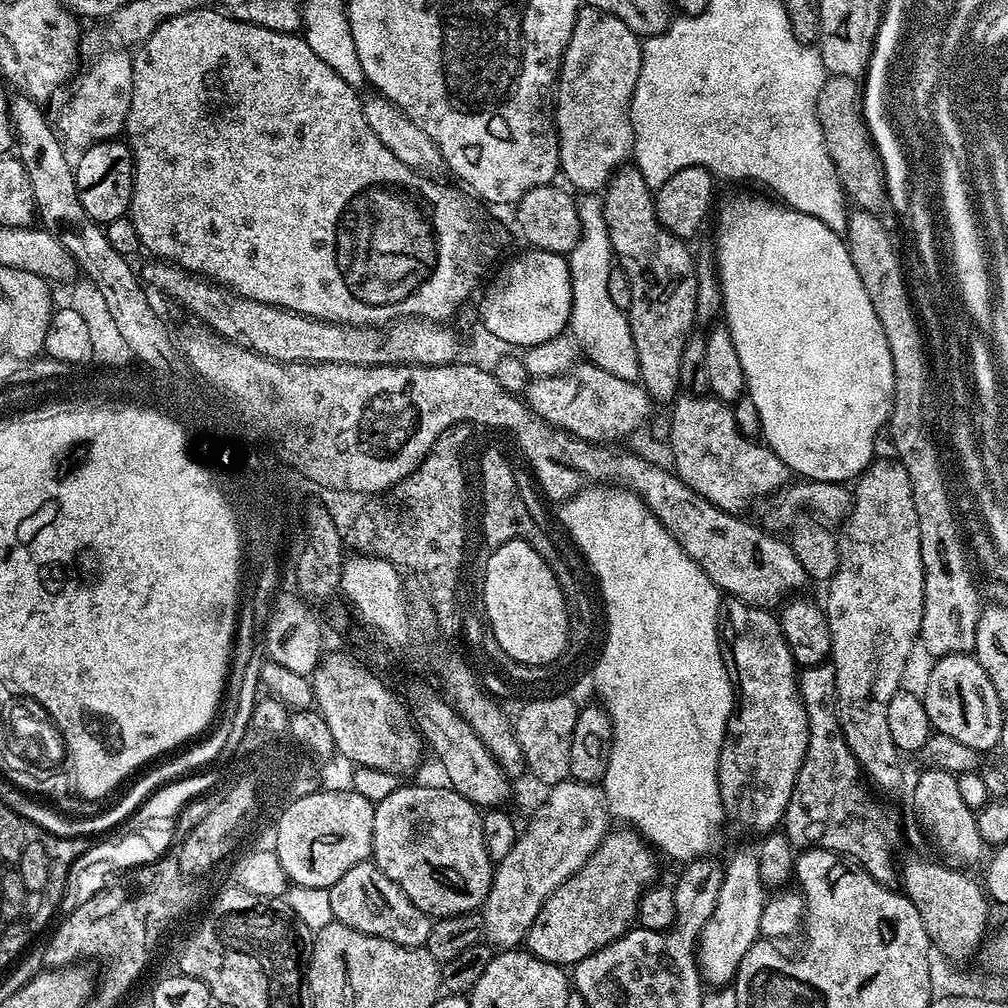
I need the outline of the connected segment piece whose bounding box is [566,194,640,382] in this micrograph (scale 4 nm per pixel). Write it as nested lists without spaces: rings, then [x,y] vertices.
[[[584,194],[578,200],[578,218],[580,219],[580,241],[574,250],[568,253],[568,269],[572,279],[572,313],[568,319],[571,339],[582,349],[591,363],[596,364],[602,370],[614,374],[614,378],[631,380],[640,379],[640,367],[638,366],[638,350],[634,350],[634,338],[628,325],[626,312],[614,306],[609,295],[607,282],[614,269],[614,257],[612,254],[612,243],[610,234],[606,230],[606,218],[604,217],[604,201],[599,195]]]

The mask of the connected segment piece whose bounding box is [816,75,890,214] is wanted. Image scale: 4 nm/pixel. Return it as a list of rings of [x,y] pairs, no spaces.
[[[829,75],[822,90],[818,90],[816,113],[822,126],[826,150],[830,154],[830,162],[834,162],[834,170],[844,188],[845,197],[856,208],[883,213],[883,208],[888,208],[890,204],[887,182],[884,179],[879,152],[872,141],[867,118],[864,116],[864,94],[861,85],[851,76]]]

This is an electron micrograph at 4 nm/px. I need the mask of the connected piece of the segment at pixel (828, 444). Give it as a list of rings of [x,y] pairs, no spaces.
[[[736,196],[728,204],[728,217],[725,218],[724,229],[720,232],[720,240],[728,244],[728,248],[717,247],[714,252],[723,300],[722,320],[730,338],[734,338],[734,350],[738,350],[738,362],[742,362],[742,370],[746,374],[746,392],[751,396],[754,406],[758,406],[760,431],[772,452],[778,454],[778,458],[782,458],[785,466],[797,477],[852,482],[872,463],[876,435],[879,432],[881,435],[892,410],[894,362],[890,358],[890,346],[886,346],[886,334],[882,334],[882,322],[878,322],[874,306],[870,306],[866,286],[862,286],[862,278],[858,278],[858,270],[854,270],[854,262],[850,262],[847,243],[825,224],[818,222],[818,218],[810,218],[810,214],[795,212],[793,208],[776,204],[771,204],[768,200],[747,200],[744,196]]]

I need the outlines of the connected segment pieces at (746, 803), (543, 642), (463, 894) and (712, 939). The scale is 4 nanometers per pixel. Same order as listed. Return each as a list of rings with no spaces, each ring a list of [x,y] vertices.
[[[733,598],[725,599],[720,606],[718,627],[720,652],[724,655],[724,665],[734,693],[732,717],[728,720],[718,758],[718,790],[724,815],[731,823],[733,820],[748,832],[767,834],[781,827],[790,794],[794,794],[794,782],[798,782],[798,770],[802,770],[802,762],[806,758],[808,723],[796,685],[798,665],[786,646],[779,619],[767,608],[756,608]]]
[[[521,540],[503,544],[486,566],[484,615],[490,636],[521,660],[548,660],[563,648],[564,609],[549,570],[538,550]]]
[[[424,784],[401,786],[389,797],[376,804],[374,814],[374,838],[372,855],[376,867],[403,890],[406,898],[418,906],[427,916],[457,916],[475,912],[483,905],[491,888],[494,862],[486,854],[486,842],[482,838],[482,812],[451,786],[427,788]]]
[[[753,845],[736,849],[723,869],[722,886],[719,887],[714,913],[697,941],[697,964],[701,979],[716,988],[729,985],[735,979],[746,951],[759,939],[760,918],[766,901],[766,885],[761,880],[759,856]]]

